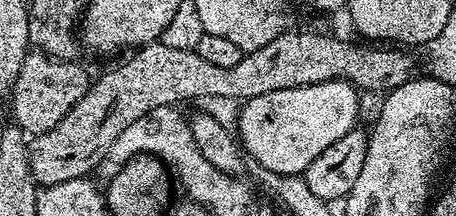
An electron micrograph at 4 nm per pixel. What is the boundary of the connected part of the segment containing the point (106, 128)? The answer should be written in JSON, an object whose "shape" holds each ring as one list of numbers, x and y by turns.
{"shape":[[283,31,272,42,268,42,255,52,247,52,236,66,225,68,207,62,200,58,200,54,192,49,174,50,163,42,147,44,146,47,137,49,131,60,123,62,119,68,106,72,102,77,95,79,90,85,89,91,61,120,57,127,46,132,42,136,33,137,30,149,30,169,34,179,39,185,51,188,60,182,72,182,72,178,81,176,89,177,93,168,102,164,102,159,113,153,120,134,132,126,132,122,140,122,152,110,181,105,181,100,193,100,199,102,209,97,225,97,245,102,252,98,260,98,260,94,272,94,272,90,292,90,300,86,316,86,320,82,332,82,333,80,347,80,355,88,366,92,380,92,387,94,397,87,408,83,416,76,414,60,409,56,409,51,398,46,367,46,362,44,349,44,338,36,320,36,316,32,290,32]]}

